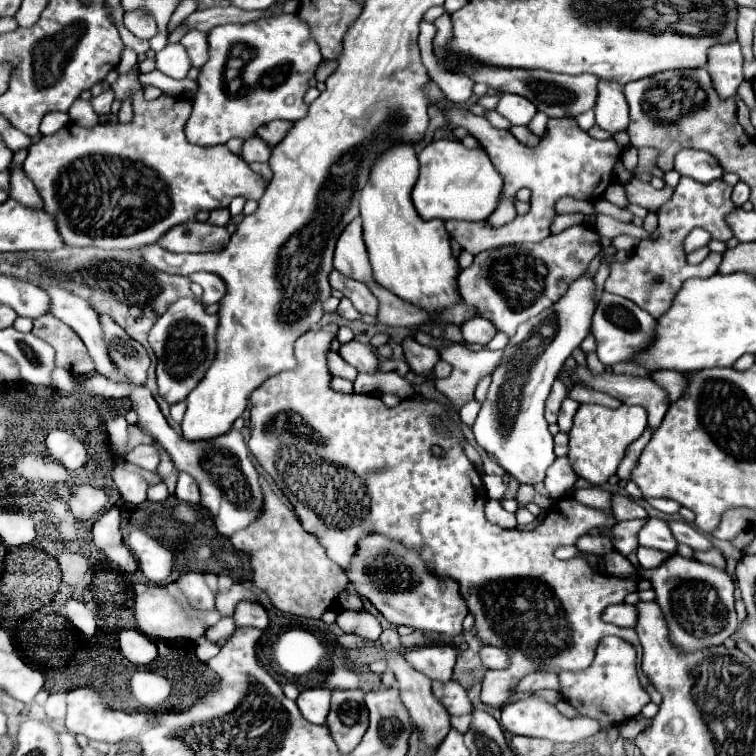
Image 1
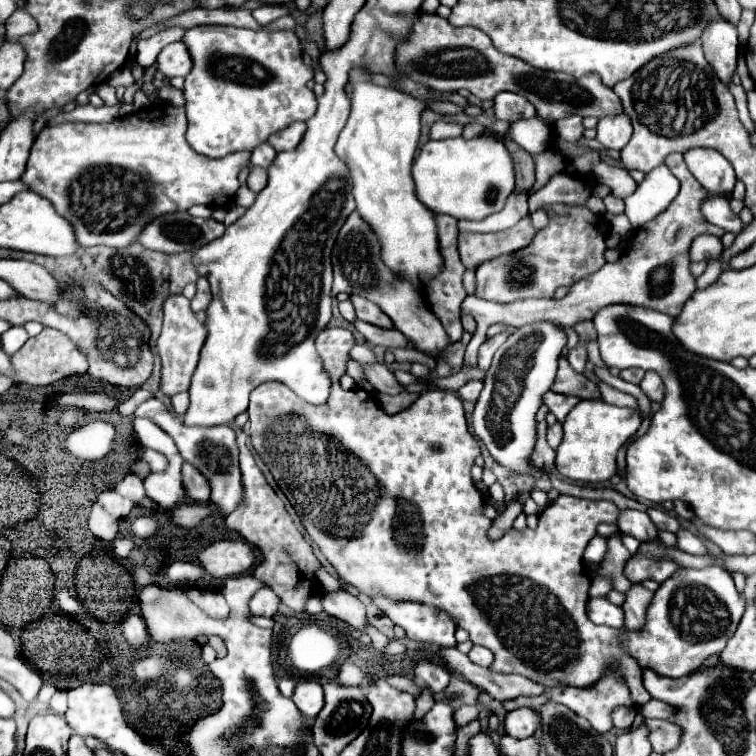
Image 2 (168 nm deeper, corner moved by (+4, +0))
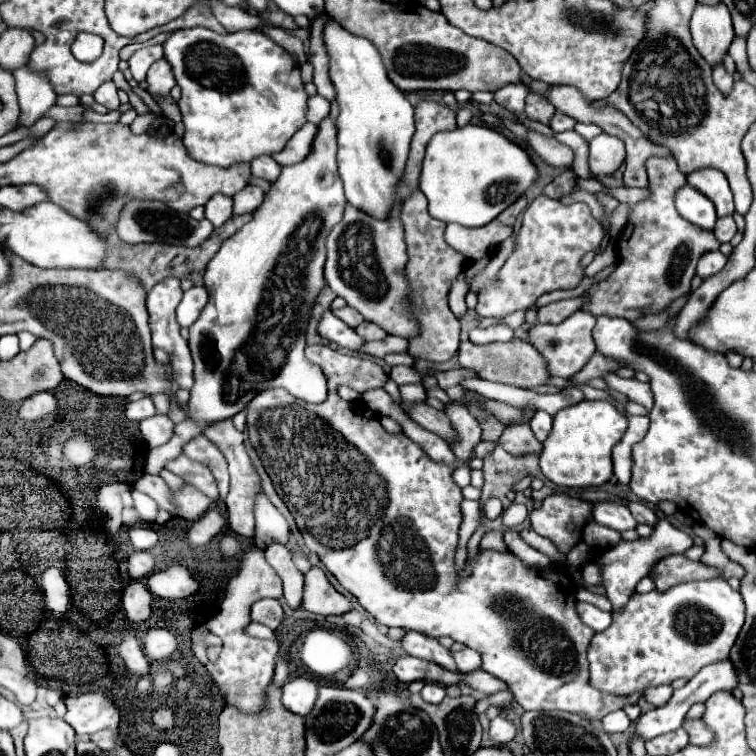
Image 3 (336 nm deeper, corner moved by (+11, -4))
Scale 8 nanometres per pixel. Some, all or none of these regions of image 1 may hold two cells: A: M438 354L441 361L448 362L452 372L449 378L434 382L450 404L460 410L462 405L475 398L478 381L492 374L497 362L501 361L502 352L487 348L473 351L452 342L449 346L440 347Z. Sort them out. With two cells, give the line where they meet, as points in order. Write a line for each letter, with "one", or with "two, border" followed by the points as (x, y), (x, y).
A: one

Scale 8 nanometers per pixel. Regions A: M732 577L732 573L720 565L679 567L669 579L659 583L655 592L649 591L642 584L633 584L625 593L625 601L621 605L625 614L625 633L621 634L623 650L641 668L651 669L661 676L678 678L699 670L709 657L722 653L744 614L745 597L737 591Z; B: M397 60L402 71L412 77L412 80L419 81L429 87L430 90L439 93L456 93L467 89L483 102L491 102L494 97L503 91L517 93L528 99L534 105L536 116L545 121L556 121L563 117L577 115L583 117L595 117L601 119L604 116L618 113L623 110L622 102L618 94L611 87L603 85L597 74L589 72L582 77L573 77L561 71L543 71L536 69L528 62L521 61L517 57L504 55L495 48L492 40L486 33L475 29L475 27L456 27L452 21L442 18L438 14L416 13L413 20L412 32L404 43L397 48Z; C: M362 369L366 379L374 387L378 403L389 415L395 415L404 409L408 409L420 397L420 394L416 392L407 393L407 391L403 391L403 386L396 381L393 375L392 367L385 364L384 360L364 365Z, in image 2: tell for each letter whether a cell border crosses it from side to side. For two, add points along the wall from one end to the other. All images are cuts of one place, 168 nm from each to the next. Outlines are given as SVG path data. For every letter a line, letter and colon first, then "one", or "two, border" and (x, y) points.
A: two, border (653, 592), (644, 613), (643, 627), (636, 631), (625, 630)
B: one
C: two, border (402, 391), (394, 395), (385, 392), (375, 393)

